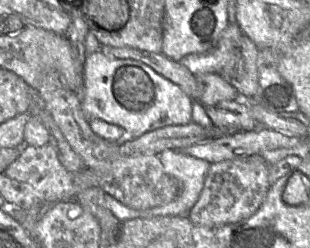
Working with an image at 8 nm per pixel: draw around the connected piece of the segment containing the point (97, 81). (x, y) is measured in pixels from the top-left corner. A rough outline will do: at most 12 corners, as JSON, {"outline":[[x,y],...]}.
{"outline":[[87,55],[81,107],[126,139],[192,121],[179,86],[133,59]]}

